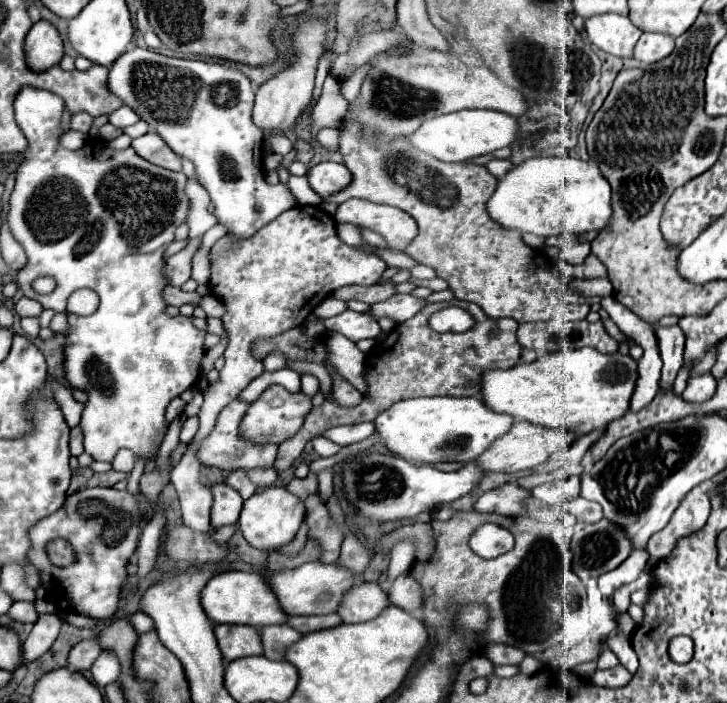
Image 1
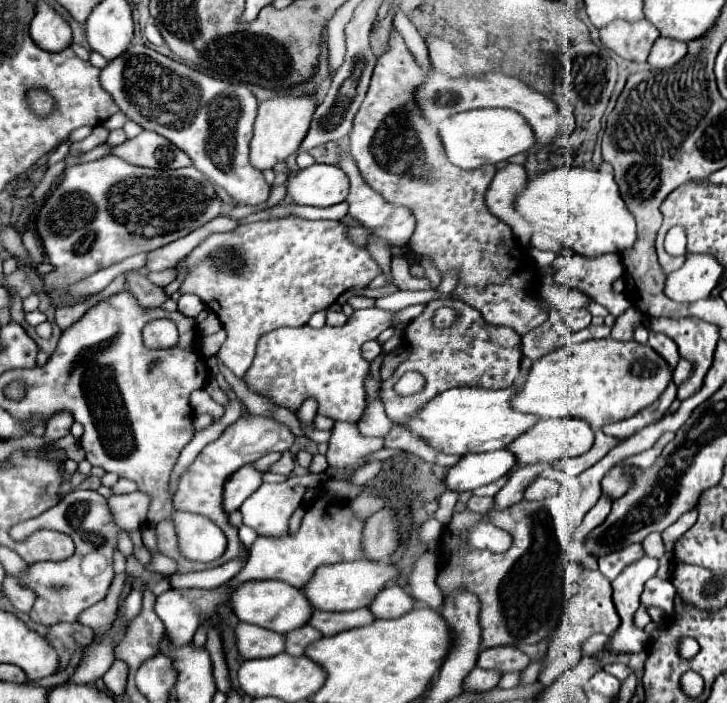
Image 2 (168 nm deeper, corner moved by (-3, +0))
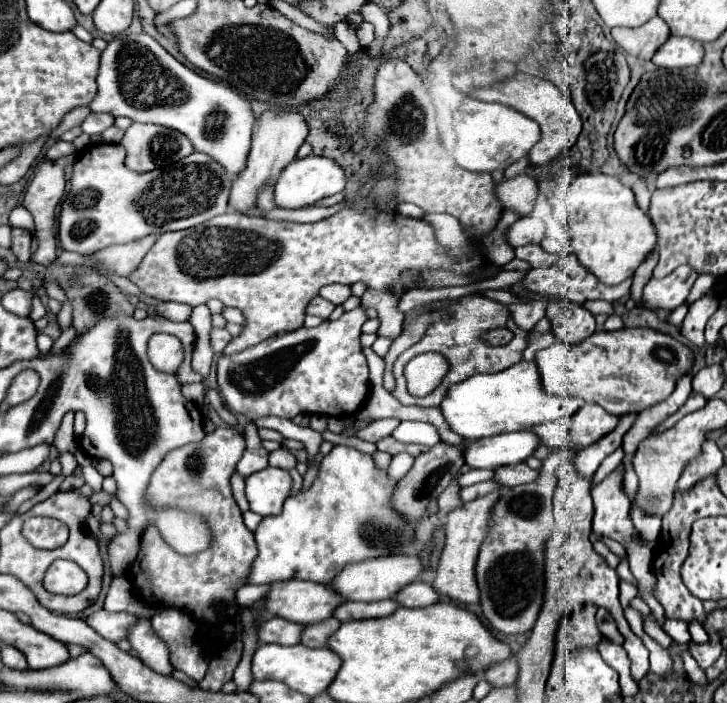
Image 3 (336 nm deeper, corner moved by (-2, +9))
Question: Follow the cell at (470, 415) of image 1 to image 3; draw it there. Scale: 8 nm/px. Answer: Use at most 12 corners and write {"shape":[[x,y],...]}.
{"shape":[[532,361],[472,375],[440,403],[466,441],[570,417]]}

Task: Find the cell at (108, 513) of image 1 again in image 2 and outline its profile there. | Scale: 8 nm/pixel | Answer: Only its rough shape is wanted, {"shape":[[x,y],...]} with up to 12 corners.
{"shape":[[73,490],[13,540],[59,530],[75,542],[61,562],[35,562],[31,620],[77,622],[107,596],[119,528],[95,490]]}

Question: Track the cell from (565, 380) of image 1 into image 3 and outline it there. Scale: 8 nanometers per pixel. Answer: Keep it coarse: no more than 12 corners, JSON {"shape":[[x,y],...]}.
{"shape":[[650,327],[536,353],[548,395],[612,415],[664,401],[694,351]]}

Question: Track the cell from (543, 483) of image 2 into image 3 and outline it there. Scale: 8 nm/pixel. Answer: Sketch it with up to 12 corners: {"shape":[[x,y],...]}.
{"shape":[[526,463],[494,469],[496,483],[516,487],[536,481],[538,471]]}

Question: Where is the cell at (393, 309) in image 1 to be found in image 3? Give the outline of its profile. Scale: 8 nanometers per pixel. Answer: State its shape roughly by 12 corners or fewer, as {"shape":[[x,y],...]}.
{"shape":[[362,307],[220,357],[232,413],[348,417]]}

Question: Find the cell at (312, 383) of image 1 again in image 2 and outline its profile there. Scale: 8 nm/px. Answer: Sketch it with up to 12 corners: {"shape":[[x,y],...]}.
{"shape":[[307,400],[297,418],[303,424],[311,424],[317,414],[317,402]]}

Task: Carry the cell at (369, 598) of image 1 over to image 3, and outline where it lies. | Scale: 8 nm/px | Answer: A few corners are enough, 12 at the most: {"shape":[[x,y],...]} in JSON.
{"shape":[[422,581],[402,587],[394,595],[400,607],[436,603],[436,591]]}

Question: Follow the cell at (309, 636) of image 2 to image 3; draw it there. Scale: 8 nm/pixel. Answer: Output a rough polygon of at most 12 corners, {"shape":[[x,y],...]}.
{"shape":[[328,617],[302,629],[302,645],[324,647],[340,621]]}

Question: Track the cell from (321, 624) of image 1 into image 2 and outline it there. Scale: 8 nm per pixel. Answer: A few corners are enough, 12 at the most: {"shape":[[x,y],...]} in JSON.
{"shape":[[369,608],[313,612],[309,624],[325,636],[367,626]]}

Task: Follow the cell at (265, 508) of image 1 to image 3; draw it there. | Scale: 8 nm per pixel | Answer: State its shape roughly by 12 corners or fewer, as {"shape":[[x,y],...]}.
{"shape":[[266,467],[246,479],[250,511],[280,515],[292,479]]}

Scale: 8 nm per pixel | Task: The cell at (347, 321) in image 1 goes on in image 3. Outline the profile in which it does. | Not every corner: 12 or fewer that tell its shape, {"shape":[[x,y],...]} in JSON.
{"shape":[[314,297],[308,305],[308,315],[328,319],[336,307],[334,303]]}

